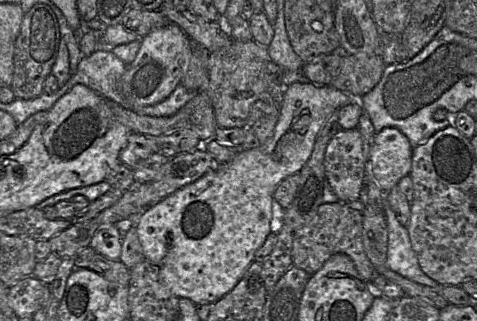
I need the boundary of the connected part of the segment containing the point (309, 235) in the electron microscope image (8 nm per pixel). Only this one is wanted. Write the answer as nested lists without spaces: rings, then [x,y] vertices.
[[[363,199],[321,204],[311,221],[295,230],[292,245],[293,265],[313,275],[330,257],[343,253],[353,261],[360,277],[371,283],[377,271],[369,261],[362,243],[365,207],[366,203]]]

